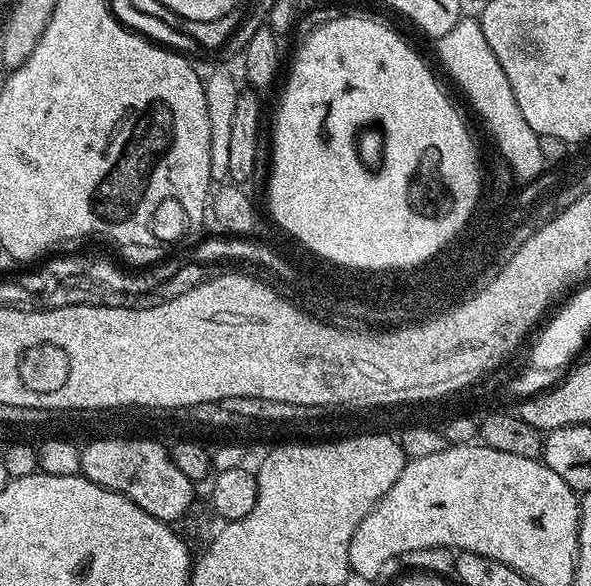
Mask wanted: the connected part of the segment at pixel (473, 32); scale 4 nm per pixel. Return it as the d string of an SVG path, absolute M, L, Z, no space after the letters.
M459 17L448 33L437 38L442 43L442 64L454 71L454 79L466 87L466 95L474 99L474 107L478 107L478 111L486 115L486 123L494 127L494 135L498 135L498 143L502 143L502 151L506 151L506 166L511 167L519 180L537 178L544 171L538 134L524 121L524 113L520 113L520 105L516 105L516 93L512 93L500 61L496 61L496 53L492 53L484 37L481 22L477 18Z

